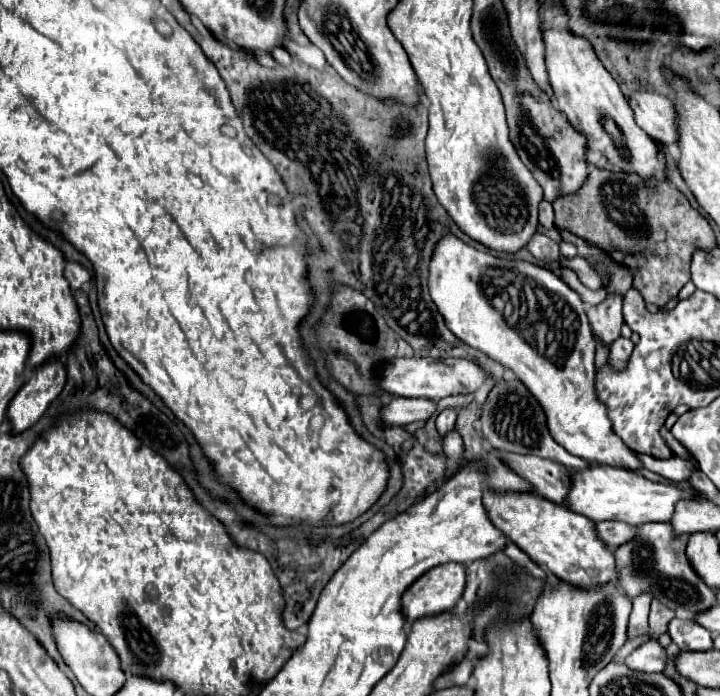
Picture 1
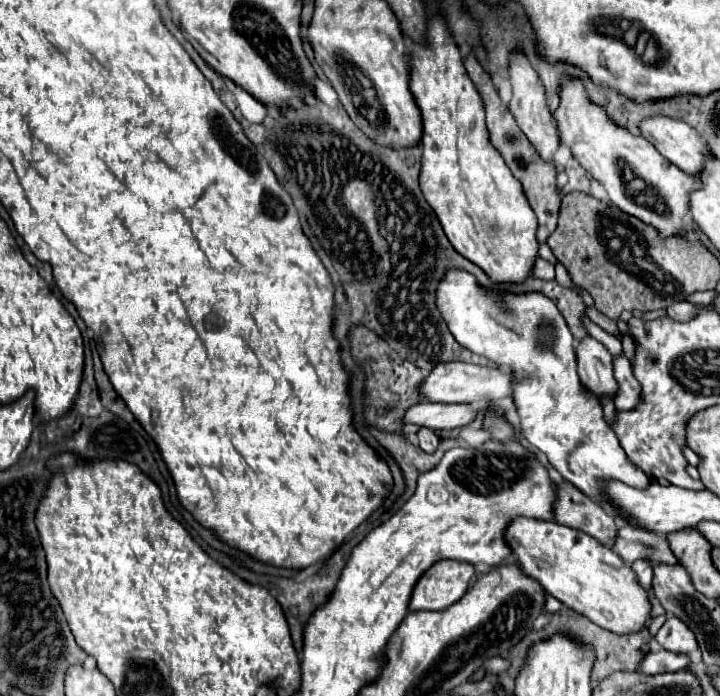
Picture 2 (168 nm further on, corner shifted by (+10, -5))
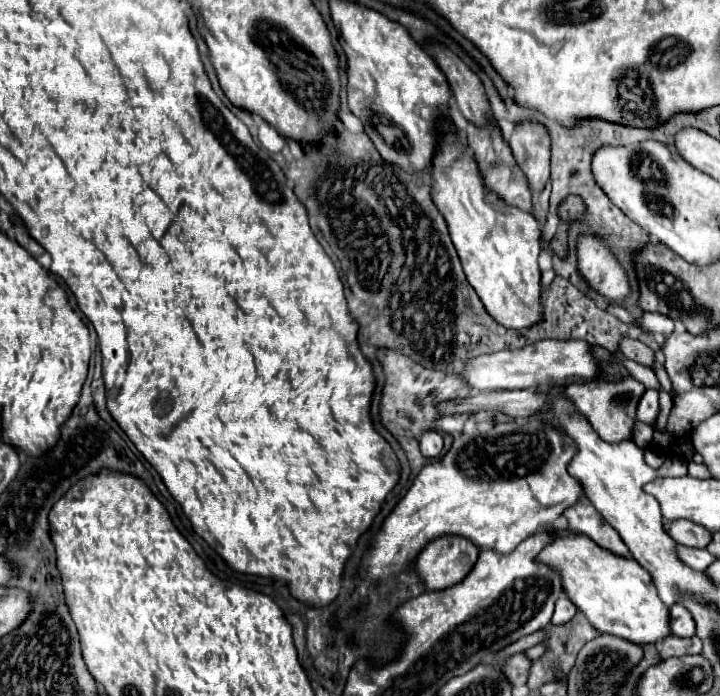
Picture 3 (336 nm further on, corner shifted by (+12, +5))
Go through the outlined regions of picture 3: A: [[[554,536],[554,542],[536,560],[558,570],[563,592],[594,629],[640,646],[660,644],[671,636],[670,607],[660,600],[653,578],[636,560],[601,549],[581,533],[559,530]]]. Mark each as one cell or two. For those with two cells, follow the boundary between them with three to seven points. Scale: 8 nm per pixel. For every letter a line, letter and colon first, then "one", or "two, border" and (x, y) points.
A: one

